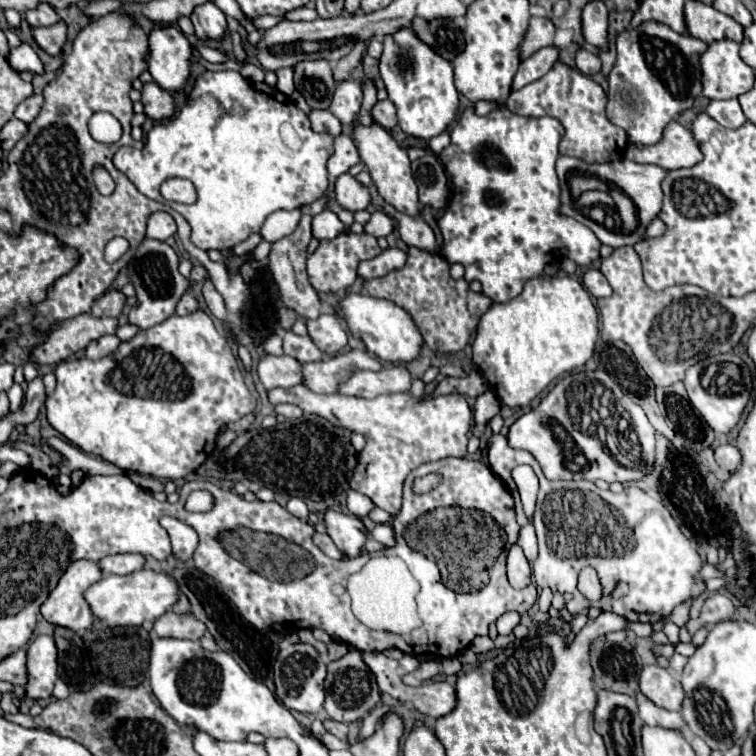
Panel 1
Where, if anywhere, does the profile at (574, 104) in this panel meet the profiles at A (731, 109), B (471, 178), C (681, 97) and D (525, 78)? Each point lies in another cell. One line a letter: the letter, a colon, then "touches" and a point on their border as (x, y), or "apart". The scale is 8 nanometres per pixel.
A: apart
B: touches (542, 116)
C: touches (611, 121)
D: touches (537, 79)

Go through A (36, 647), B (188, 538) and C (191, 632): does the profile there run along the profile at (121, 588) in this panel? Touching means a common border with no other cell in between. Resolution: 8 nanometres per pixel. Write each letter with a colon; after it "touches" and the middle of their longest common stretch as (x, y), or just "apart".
A: apart
B: apart
C: touches (161, 616)

